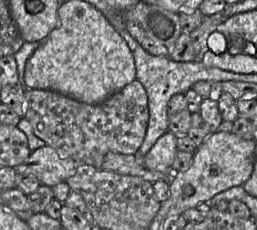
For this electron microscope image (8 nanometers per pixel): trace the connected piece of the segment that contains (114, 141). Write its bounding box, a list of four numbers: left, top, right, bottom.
[24,79,149,168]

